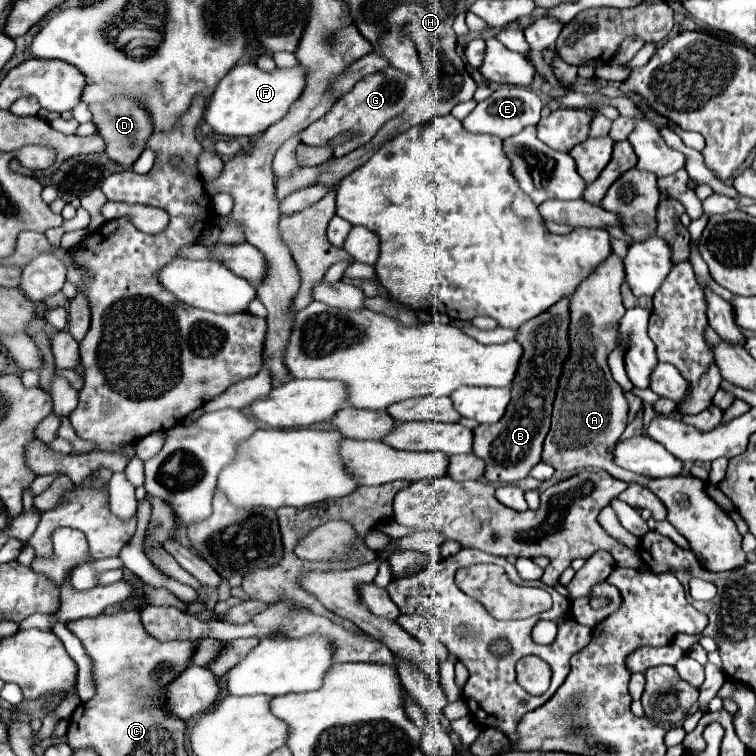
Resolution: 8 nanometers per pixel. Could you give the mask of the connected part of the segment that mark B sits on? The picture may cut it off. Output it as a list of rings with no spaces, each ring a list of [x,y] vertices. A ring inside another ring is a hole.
[[[561,298],[557,304],[553,304],[553,308],[541,312],[533,320],[527,320],[517,330],[515,340],[521,344],[523,354],[521,354],[521,364],[517,368],[517,376],[513,378],[513,384],[511,384],[509,408],[497,424],[479,424],[473,430],[473,454],[481,456],[481,460],[485,460],[485,478],[489,482],[521,480],[541,460],[541,448],[543,448],[543,440],[549,432],[557,384],[559,384],[559,378],[563,372],[563,364],[569,358],[569,298]]]

